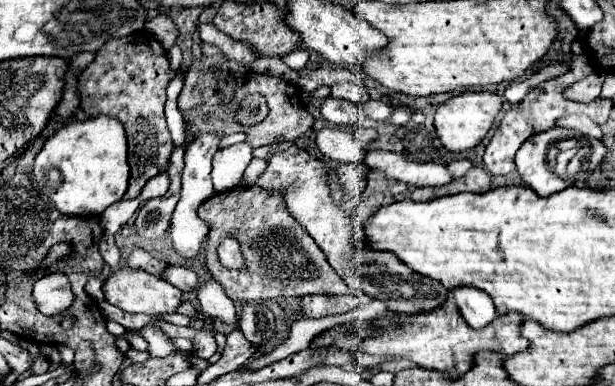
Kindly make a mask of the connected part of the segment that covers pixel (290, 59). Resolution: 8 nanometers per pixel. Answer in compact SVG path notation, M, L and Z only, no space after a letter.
M293 50L291 54L287 54L287 56L283 58L283 62L285 62L289 68L293 68L293 70L303 70L305 64L309 62L309 52L305 52L305 50Z

